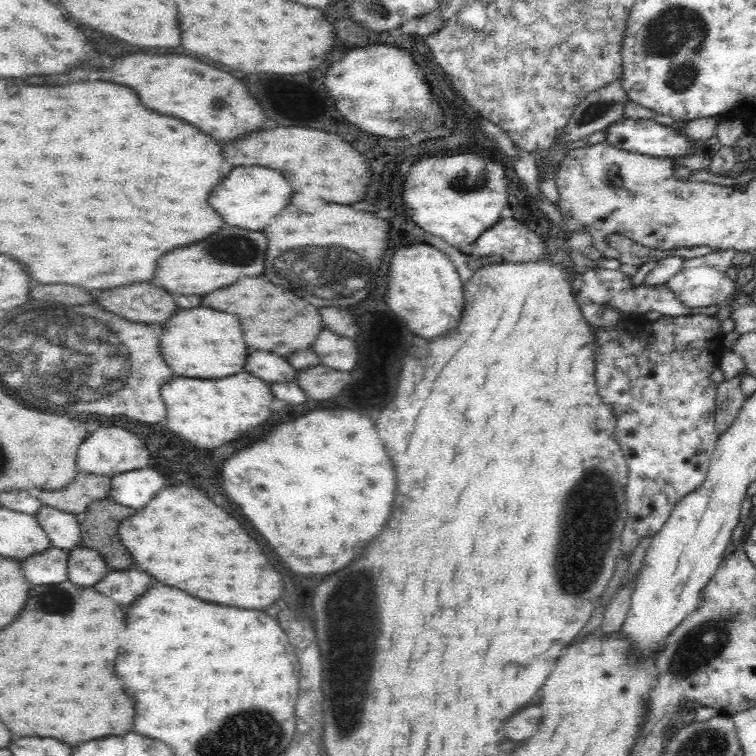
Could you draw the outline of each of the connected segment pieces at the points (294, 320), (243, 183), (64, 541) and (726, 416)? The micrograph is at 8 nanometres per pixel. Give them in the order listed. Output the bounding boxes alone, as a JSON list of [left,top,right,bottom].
[[200,276,322,356],[208,166,290,230],[33,504,82,551],[714,378,746,434]]

